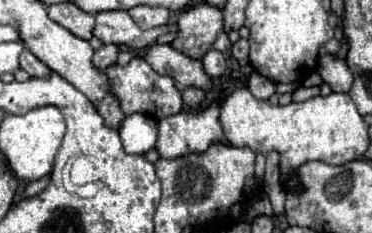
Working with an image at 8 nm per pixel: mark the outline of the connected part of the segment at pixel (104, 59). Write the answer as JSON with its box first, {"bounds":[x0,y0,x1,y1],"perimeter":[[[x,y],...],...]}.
{"bounds":[92,44,118,70],"perimeter":[[[104,44],[100,50],[94,52],[92,64],[94,64],[96,68],[104,70],[106,66],[110,66],[110,64],[116,62],[116,56],[118,56],[118,46],[114,46],[114,44]]]}

